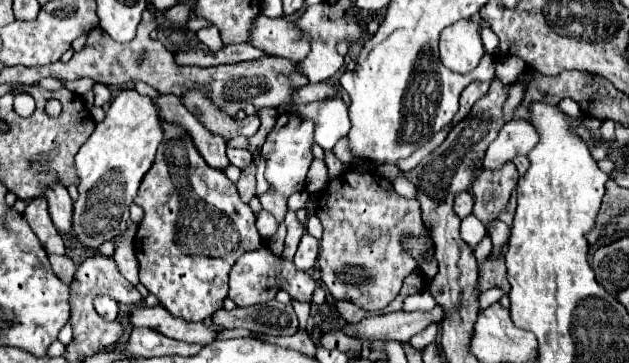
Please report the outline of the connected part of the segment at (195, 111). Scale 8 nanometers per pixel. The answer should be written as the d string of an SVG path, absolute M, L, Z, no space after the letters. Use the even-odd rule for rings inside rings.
M191 88L185 94L181 94L181 104L195 116L199 122L215 134L223 134L225 138L235 136L253 136L259 130L259 110L255 110L253 116L247 116L245 120L233 120L225 116L205 94L203 90Z

